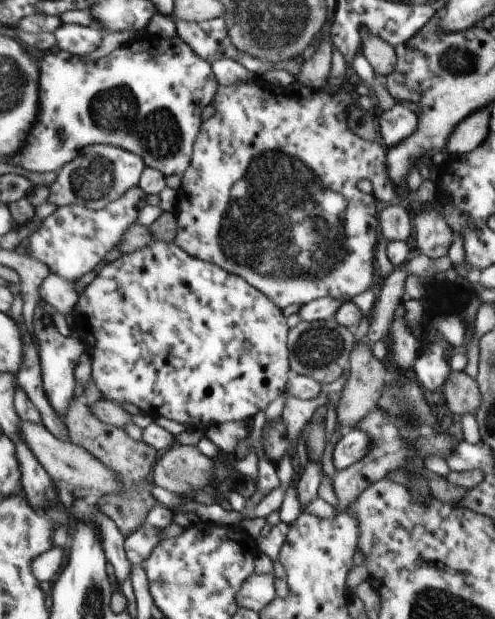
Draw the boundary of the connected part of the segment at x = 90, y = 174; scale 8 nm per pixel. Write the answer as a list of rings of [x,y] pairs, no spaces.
[[[112,145],[89,146],[58,170],[56,181],[49,186],[49,202],[58,207],[84,204],[89,210],[102,210],[138,186],[145,167],[142,158],[124,149]]]

